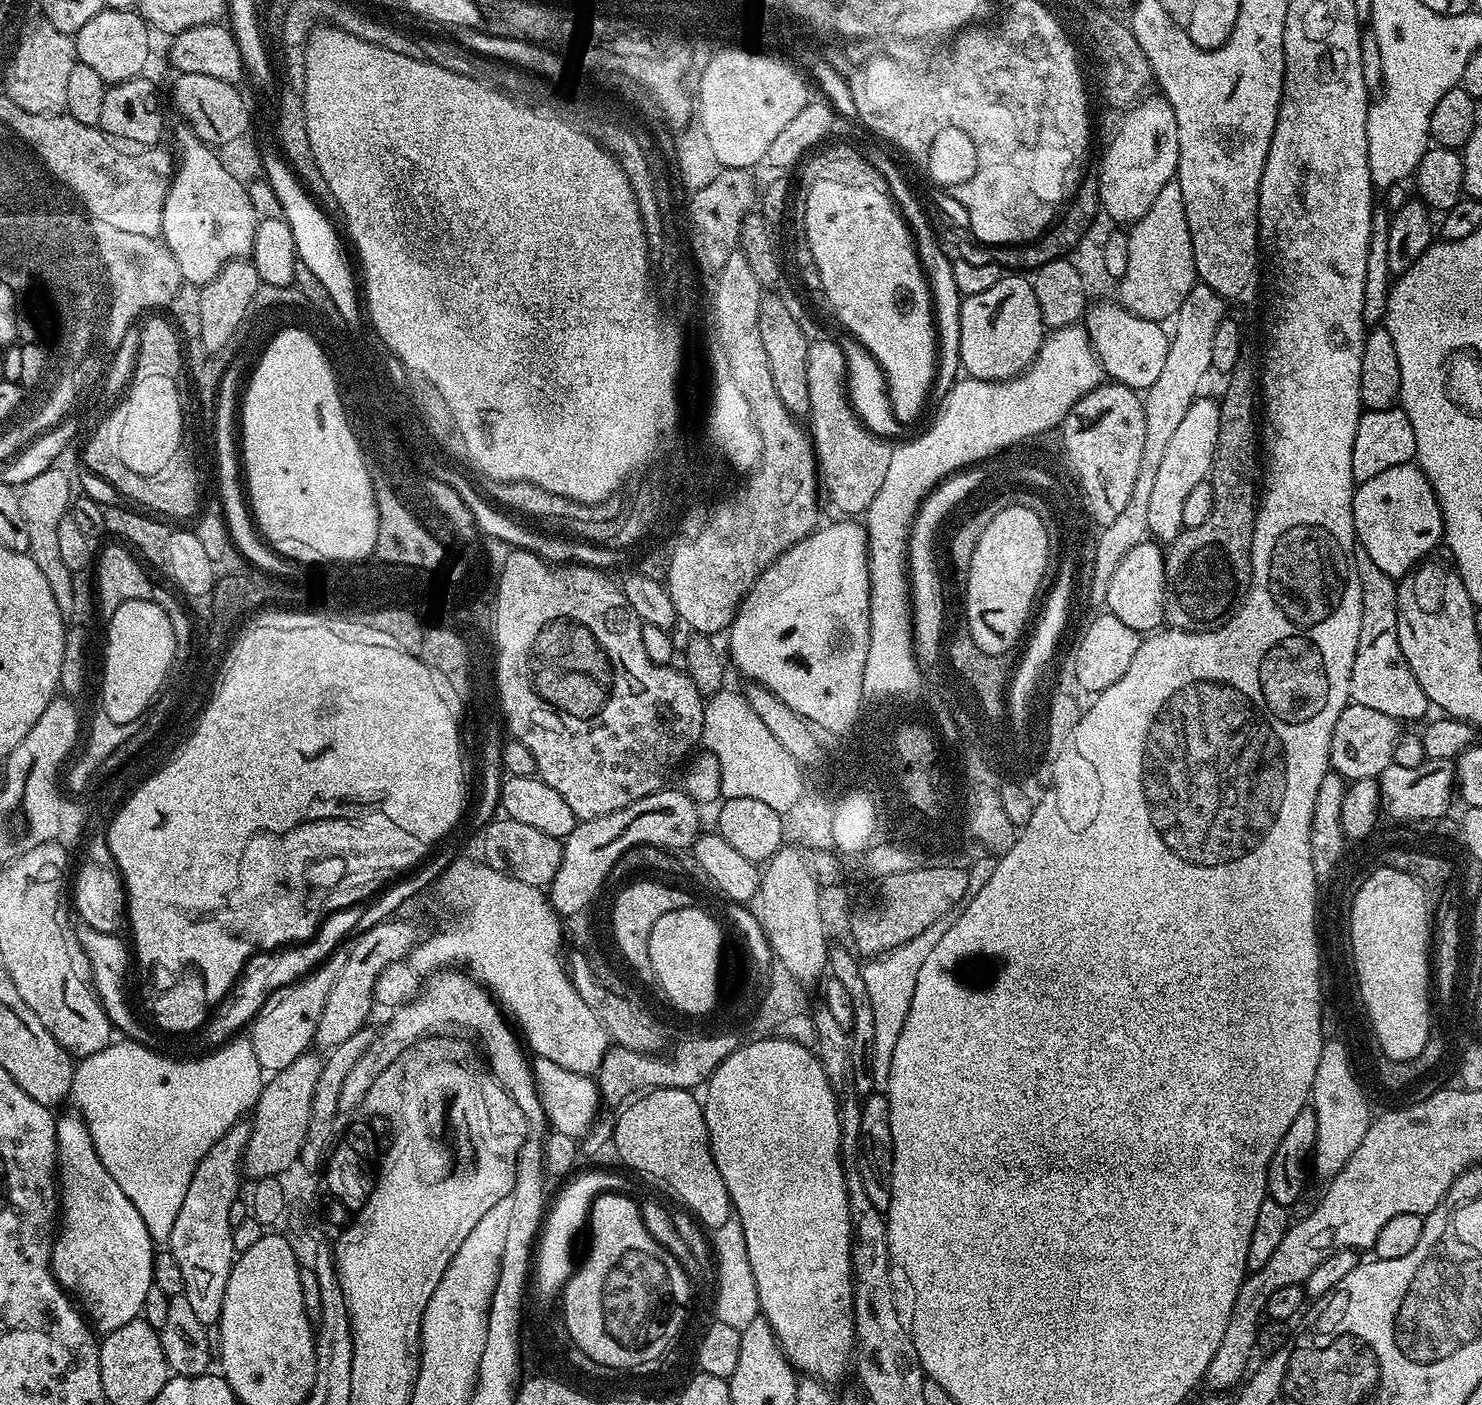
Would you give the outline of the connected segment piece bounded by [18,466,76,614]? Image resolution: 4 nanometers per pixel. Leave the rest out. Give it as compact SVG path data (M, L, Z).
M55 466L48 468L36 478L29 480L28 484L22 484L18 488L20 502L22 504L22 515L26 521L30 546L27 555L42 570L46 582L50 582L50 590L54 593L54 602L58 602L61 612L68 614L76 604L76 588L72 585L74 574L62 562L62 554L58 551L58 526L63 522L70 512L70 501L73 499L74 484L68 481L69 473Z

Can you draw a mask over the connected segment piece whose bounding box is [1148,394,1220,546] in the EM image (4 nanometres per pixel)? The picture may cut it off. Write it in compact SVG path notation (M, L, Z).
M1197 395L1192 401L1190 410L1182 417L1178 430L1170 438L1162 457L1162 463L1152 488L1149 512L1149 533L1161 545L1167 546L1180 537L1185 526L1182 522L1182 509L1186 498L1194 491L1194 486L1205 483L1212 475L1212 463L1214 462L1214 450L1218 446L1218 414L1219 403L1215 399Z

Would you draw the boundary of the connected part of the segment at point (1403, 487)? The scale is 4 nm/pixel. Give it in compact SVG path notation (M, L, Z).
M1415 463L1394 466L1390 470L1382 470L1378 478L1370 478L1359 485L1352 494L1352 513L1354 514L1354 530L1359 547L1370 554L1374 566L1382 570L1382 574L1399 578L1412 571L1439 545L1444 538L1444 519L1434 490L1426 478L1424 471Z

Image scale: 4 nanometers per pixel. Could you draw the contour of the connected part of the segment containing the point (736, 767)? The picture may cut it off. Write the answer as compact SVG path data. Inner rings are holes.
M721 690L707 697L700 735L703 747L718 758L720 795L730 798L754 798L766 802L770 810L787 808L798 798L805 798L801 764L786 752L782 743L750 708L745 693Z

